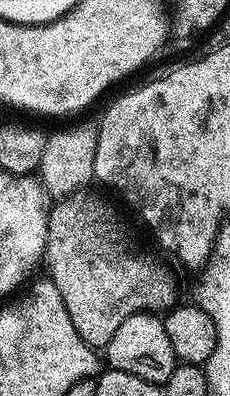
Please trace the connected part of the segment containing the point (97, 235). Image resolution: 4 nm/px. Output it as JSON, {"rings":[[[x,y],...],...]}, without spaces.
{"rings":[[[75,191],[69,196],[62,196],[50,207],[43,264],[46,269],[49,267],[48,279],[52,280],[55,290],[59,290],[63,306],[67,306],[67,314],[71,314],[71,323],[75,325],[75,330],[79,330],[79,338],[101,350],[107,342],[111,342],[111,334],[115,334],[115,330],[119,330],[119,325],[127,322],[131,314],[164,314],[170,308],[177,307],[179,297],[176,274],[163,261],[156,260],[133,241],[115,205],[108,204],[99,193],[87,191]]]}

